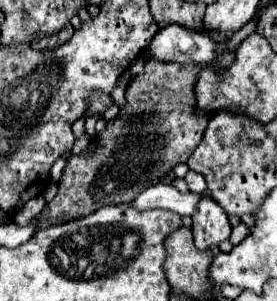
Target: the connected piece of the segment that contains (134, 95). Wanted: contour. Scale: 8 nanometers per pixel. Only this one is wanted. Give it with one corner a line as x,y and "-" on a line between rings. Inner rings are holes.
148,60
144,74
134,76
126,88
126,104
120,108
120,114
106,122
106,130
98,134
88,150
82,154
80,160
76,156
68,158
62,176
58,180
58,194
54,200
46,204
40,218
44,222
54,224
52,218
80,218
88,216
100,206
106,204
128,204
132,198
136,198
146,188
160,184
168,172
180,162
186,162
188,156
194,152
194,148
200,144
204,130
210,122
212,114
198,114
196,112
196,78
200,74
204,64
176,64
176,62
162,62
162,60

